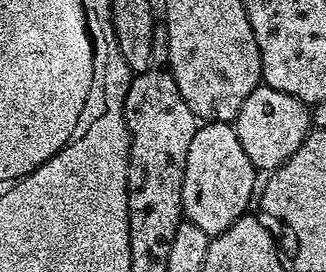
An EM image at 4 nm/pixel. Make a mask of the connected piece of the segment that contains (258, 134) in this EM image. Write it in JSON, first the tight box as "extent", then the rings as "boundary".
{"extent":[234,84,310,172],"boundary":[[[263,84],[256,87],[242,104],[234,127],[243,151],[249,156],[257,171],[271,172],[278,169],[310,133],[310,110],[286,92],[278,92]]]}

